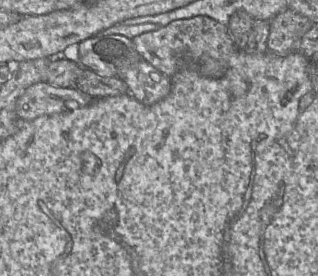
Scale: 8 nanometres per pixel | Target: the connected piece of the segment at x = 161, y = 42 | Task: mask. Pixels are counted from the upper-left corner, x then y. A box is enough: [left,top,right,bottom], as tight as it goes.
[132,16,236,80]

